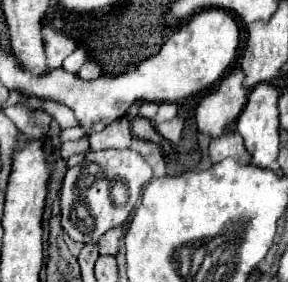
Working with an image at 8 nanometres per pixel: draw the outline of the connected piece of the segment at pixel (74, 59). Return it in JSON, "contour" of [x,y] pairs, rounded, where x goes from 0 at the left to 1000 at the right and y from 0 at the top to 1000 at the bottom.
{"contour":[[[264,167],[264,181],[222,209],[215,238],[222,238],[222,252],[271,259],[271,252],[278,252],[278,238],[292,230],[292,216],[299,216],[299,209],[306,209],[306,195],[299,195],[299,174],[292,174],[292,167]]]}

